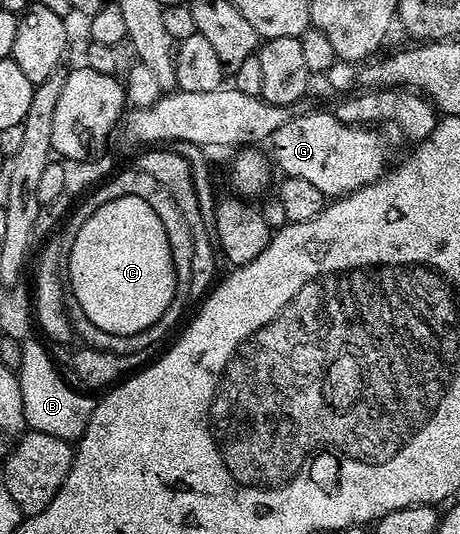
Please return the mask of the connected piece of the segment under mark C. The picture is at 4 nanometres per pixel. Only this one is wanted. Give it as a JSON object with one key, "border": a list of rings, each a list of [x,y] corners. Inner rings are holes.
{"border":[[[114,198],[112,202],[96,208],[94,214],[83,217],[76,237],[71,237],[66,252],[66,283],[72,287],[75,307],[80,307],[79,315],[90,318],[98,330],[106,330],[106,334],[117,332],[119,336],[138,334],[162,318],[166,306],[170,306],[175,296],[175,268],[170,242],[166,238],[166,226],[162,226],[162,218],[158,218],[142,198]]]}

